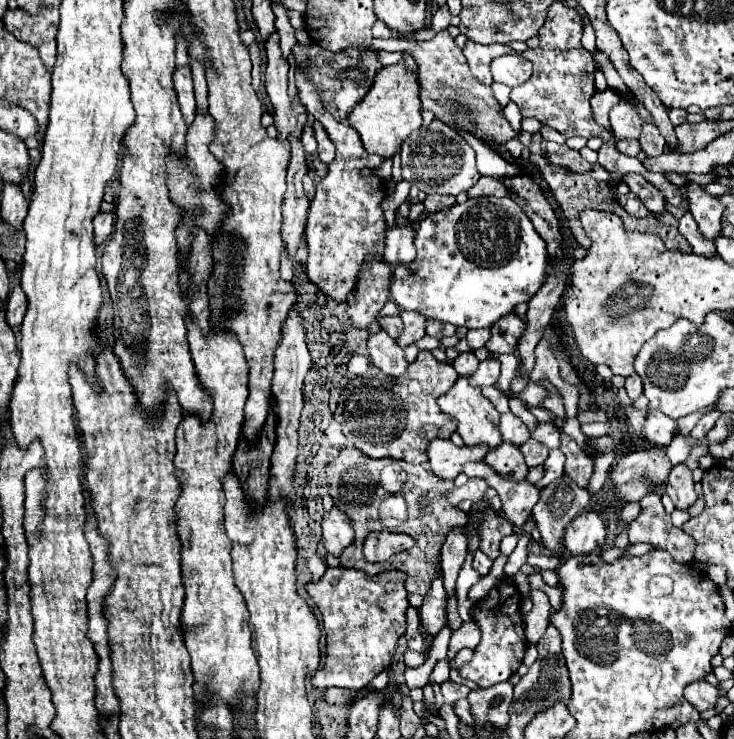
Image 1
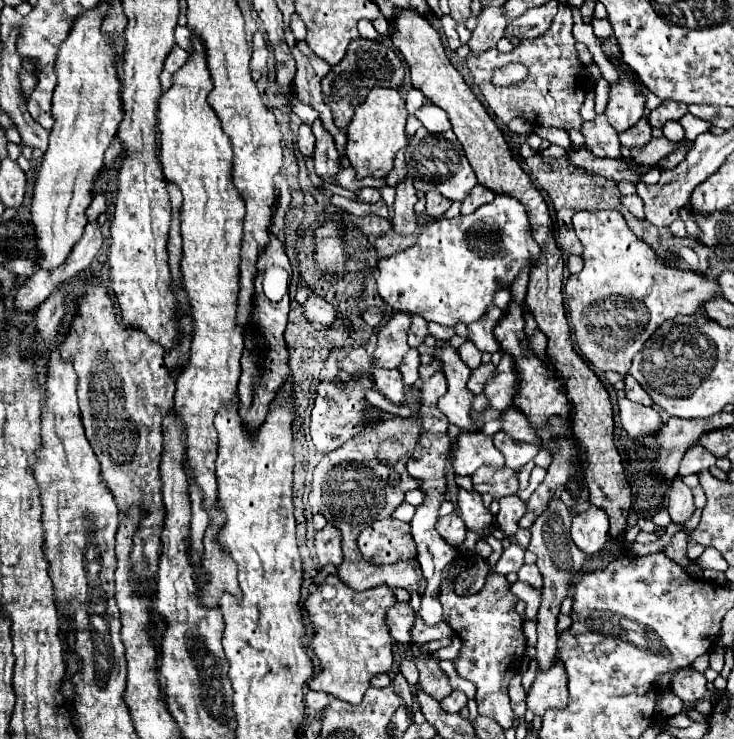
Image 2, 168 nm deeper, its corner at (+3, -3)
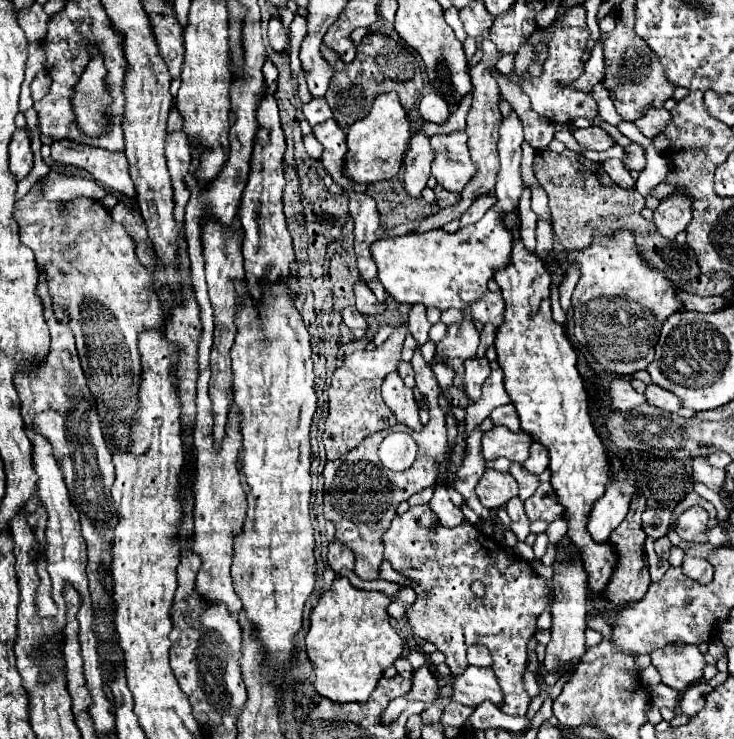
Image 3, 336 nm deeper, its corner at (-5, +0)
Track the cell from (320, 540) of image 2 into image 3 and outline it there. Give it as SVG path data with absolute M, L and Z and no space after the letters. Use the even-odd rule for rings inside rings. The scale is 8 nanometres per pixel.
M334 540L328 548L328 566L338 574L342 568L352 570L354 568L354 554L350 552L350 548L346 548L340 540Z

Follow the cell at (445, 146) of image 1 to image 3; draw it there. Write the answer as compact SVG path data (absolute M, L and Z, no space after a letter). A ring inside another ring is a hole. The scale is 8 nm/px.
M466 132L436 134L430 138L430 146L434 146L432 176L450 192L462 192L462 188L470 182L470 176L478 170L470 158L466 142Z

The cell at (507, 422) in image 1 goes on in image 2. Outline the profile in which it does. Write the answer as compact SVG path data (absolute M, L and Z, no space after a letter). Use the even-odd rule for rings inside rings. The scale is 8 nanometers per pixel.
M496 433L494 435L494 443L498 445L498 449L502 451L502 455L506 457L506 467L514 469L514 471L520 471L526 463L530 463L536 453L540 451L538 445L532 445L532 443L518 443L514 439L510 439L508 435L502 435L502 433Z

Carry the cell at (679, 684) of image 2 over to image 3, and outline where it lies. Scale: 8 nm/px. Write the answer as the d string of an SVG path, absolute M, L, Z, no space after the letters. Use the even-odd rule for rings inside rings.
M674 646L664 648L662 652L652 652L652 664L658 668L662 682L678 692L684 692L692 684L698 684L702 680L706 660L698 646L678 646L674 652Z

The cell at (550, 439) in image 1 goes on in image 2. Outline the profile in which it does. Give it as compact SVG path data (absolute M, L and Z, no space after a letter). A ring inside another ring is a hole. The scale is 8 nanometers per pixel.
M504 409L502 415L500 415L500 421L502 421L502 431L506 435L510 435L512 439L540 445L540 439L536 437L536 431L530 427L528 419L522 413L518 413L514 409Z

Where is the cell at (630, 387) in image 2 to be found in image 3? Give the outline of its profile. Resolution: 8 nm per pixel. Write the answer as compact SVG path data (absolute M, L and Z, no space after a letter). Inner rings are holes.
M648 384L644 396L646 396L646 400L648 400L652 406L662 408L662 410L668 410L668 412L676 412L676 410L680 408L680 400L678 400L674 394L670 394L668 390L662 390L662 388L656 386L656 384Z

